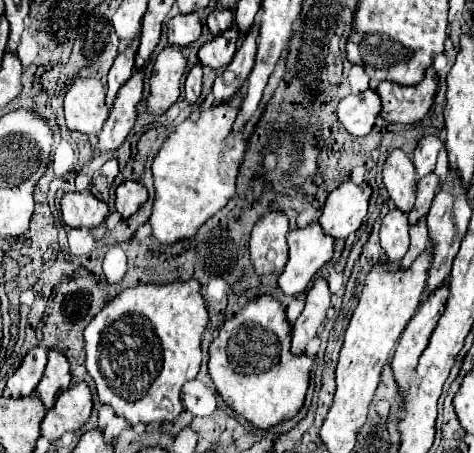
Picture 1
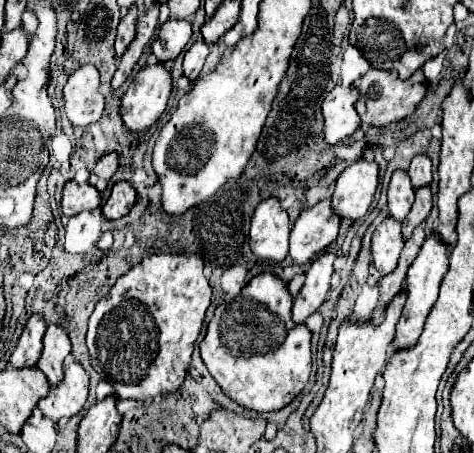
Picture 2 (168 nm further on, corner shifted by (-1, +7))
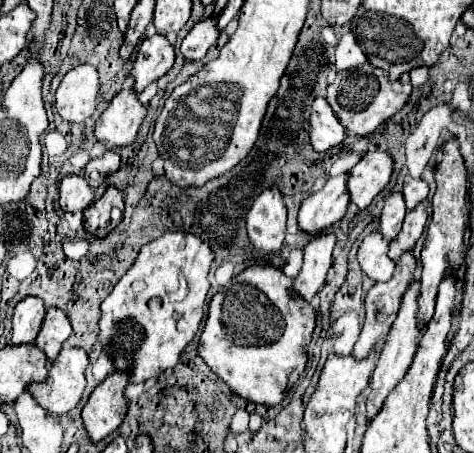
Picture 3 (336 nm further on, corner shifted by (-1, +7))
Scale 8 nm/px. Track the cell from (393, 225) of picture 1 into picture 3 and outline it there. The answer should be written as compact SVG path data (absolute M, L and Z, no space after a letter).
M371 233L361 241L357 251L357 261L369 279L373 281L391 279L395 271L395 263L389 261L387 251L389 251L389 243L381 237L381 233Z

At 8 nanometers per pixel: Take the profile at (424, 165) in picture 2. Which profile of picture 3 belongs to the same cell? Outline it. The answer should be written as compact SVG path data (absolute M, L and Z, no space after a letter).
M405 177L405 183L403 183L403 197L405 197L405 205L407 205L407 211L415 209L419 203L423 203L427 199L427 193L429 193L429 187L425 181L421 179L413 179L413 177Z

